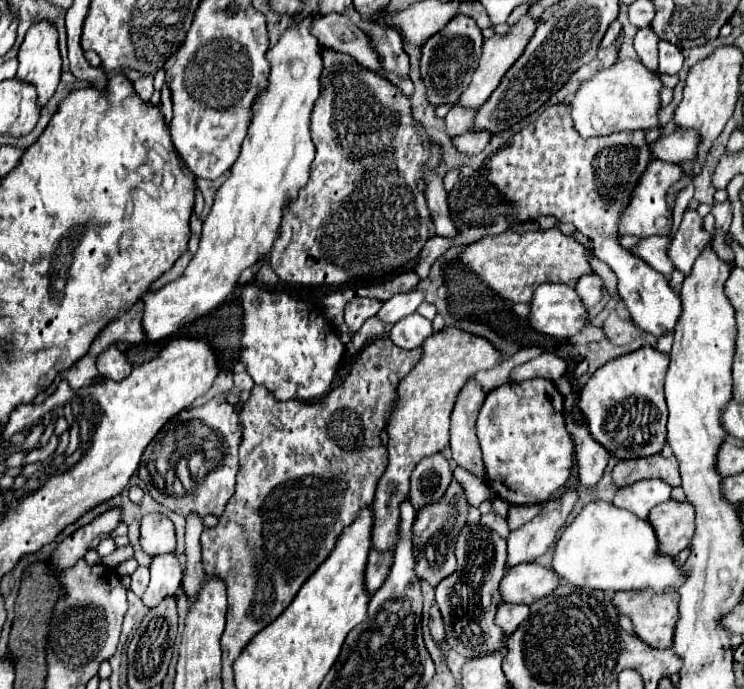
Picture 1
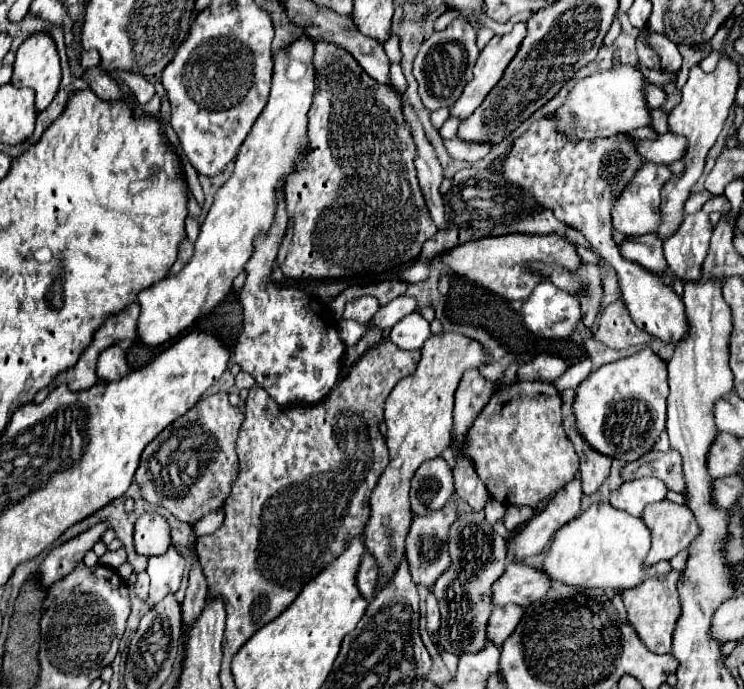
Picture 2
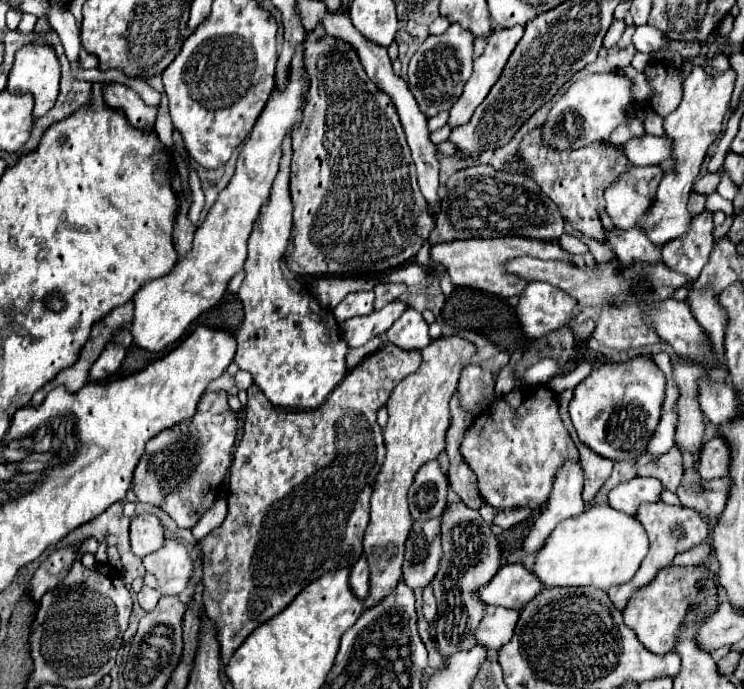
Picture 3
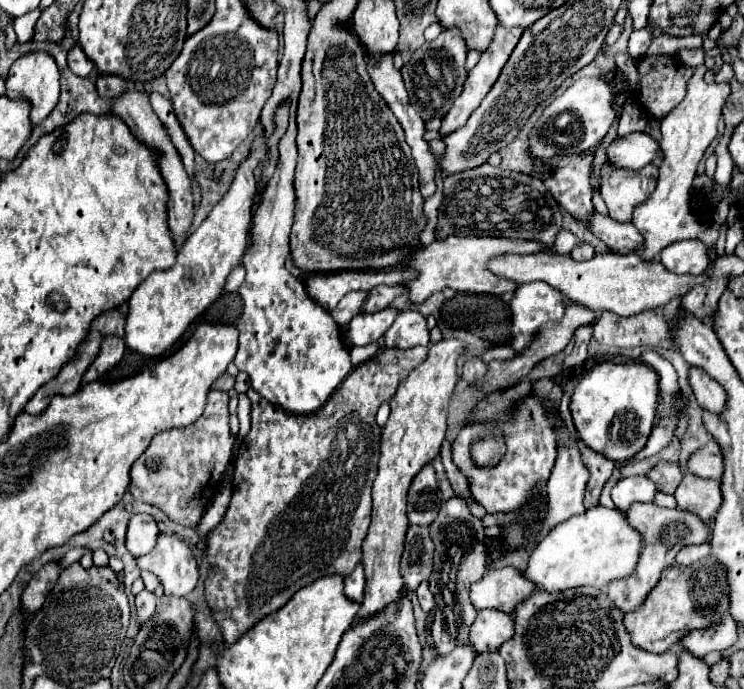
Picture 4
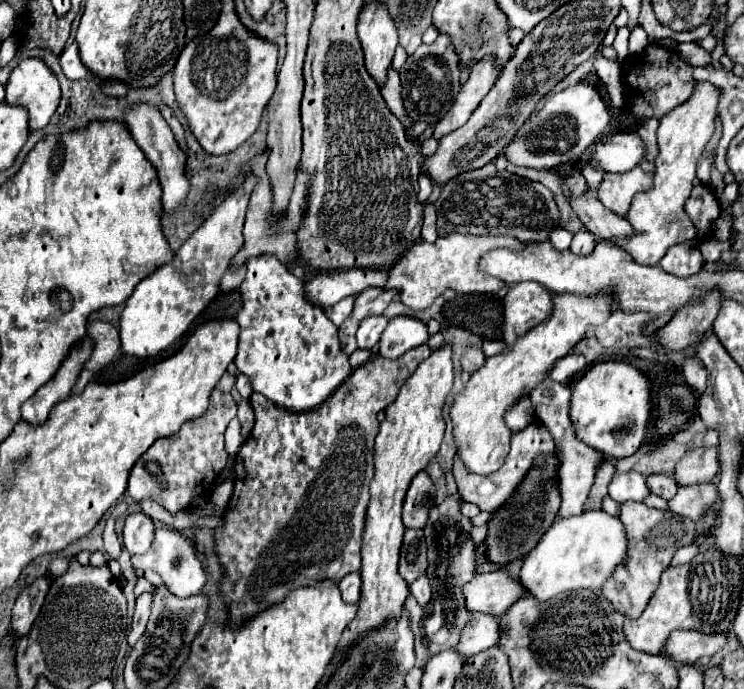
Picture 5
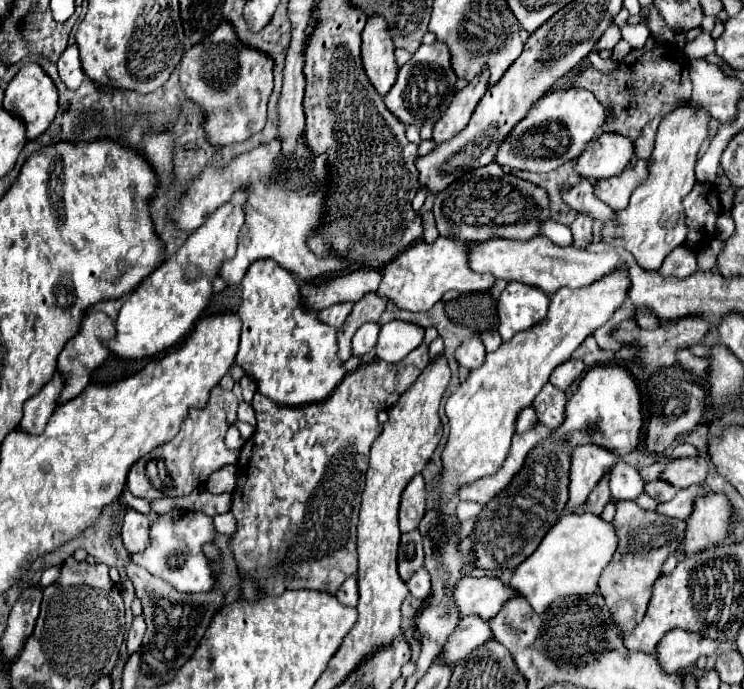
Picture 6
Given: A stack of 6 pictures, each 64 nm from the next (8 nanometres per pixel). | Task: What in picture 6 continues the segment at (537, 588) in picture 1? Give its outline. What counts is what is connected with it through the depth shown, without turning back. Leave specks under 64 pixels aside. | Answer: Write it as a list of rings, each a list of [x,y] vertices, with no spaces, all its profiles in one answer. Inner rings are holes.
[[[460,578],[458,584],[452,588],[452,598],[462,616],[474,614],[482,620],[490,620],[498,614],[500,606],[514,596],[516,592],[506,588],[496,578]]]

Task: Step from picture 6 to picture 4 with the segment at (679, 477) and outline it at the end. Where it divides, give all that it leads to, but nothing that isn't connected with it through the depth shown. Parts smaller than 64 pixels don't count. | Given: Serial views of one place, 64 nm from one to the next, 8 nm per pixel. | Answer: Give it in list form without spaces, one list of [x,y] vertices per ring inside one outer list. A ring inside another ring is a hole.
[[[710,440],[706,446],[698,448],[688,458],[688,464],[686,464],[688,474],[694,474],[698,478],[712,478],[712,480],[720,480],[722,468],[724,468],[724,460],[716,440]]]

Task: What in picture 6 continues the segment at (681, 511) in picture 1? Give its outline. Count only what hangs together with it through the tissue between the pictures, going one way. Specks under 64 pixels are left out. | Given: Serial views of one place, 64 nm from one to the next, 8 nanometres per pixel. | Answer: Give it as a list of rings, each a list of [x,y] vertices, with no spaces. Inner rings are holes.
[[[618,500],[612,524],[618,534],[618,540],[624,542],[626,548],[616,550],[612,562],[604,568],[598,586],[606,600],[606,606],[610,608],[610,622],[618,626],[620,636],[624,638],[644,618],[652,586],[660,578],[660,568],[672,552],[672,546],[676,546],[676,542],[680,540],[680,534],[684,532],[684,522],[664,518],[656,512],[646,512],[636,502]]]

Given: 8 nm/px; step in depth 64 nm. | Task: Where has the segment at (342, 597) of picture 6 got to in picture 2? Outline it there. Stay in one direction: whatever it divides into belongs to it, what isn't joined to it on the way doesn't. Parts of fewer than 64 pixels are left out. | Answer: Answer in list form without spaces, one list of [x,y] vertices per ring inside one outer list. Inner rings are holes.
[[[364,554],[356,572],[356,586],[362,598],[372,600],[374,598],[374,588],[376,588],[376,578],[378,578],[378,566],[370,554]]]

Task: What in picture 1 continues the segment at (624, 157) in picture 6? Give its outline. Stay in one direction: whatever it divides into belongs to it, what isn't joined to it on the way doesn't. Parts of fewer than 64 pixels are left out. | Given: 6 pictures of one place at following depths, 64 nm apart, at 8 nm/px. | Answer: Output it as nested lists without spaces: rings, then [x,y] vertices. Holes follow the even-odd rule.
[[[674,130],[672,134],[664,134],[650,144],[650,154],[670,164],[684,164],[696,158],[698,142],[700,136],[694,130]]]

